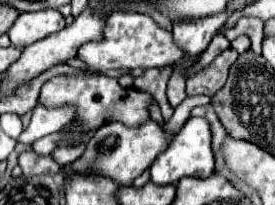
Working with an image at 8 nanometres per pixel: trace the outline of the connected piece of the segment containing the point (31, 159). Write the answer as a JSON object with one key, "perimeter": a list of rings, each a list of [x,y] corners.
{"perimeter":[[[22,151],[18,155],[18,165],[22,167],[24,175],[38,175],[38,173],[50,173],[56,175],[60,171],[60,165],[52,159],[52,155],[38,155],[36,151]]]}

